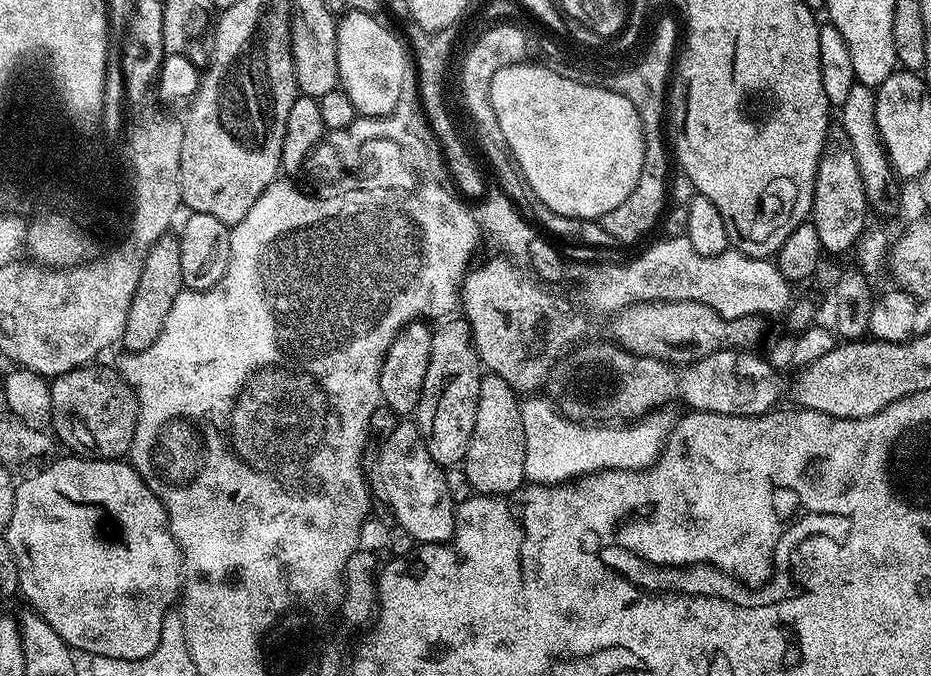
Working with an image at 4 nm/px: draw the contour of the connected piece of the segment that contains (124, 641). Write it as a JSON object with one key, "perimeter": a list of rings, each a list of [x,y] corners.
{"perimeter":[[[68,454],[65,457],[65,460],[53,459],[40,471],[31,473],[27,478],[21,479],[24,481],[16,484],[14,510],[10,514],[6,539],[18,570],[19,595],[21,597],[24,595],[28,599],[27,607],[42,618],[46,618],[46,622],[54,626],[54,631],[64,639],[68,647],[77,653],[88,652],[89,657],[105,656],[119,660],[146,658],[146,654],[150,654],[154,646],[158,646],[158,638],[162,634],[162,618],[166,618],[166,614],[177,603],[184,578],[184,560],[180,556],[180,547],[176,545],[176,539],[172,537],[172,532],[168,528],[168,515],[164,504],[153,494],[150,486],[146,486],[146,482],[136,473],[131,463],[123,459],[94,460],[75,454]]]}

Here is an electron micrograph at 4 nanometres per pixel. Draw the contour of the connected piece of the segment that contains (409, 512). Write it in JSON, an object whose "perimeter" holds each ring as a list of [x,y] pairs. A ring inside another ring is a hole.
{"perimeter":[[[404,418],[392,424],[390,434],[379,441],[380,449],[376,452],[376,461],[370,468],[370,488],[376,496],[392,511],[392,516],[399,527],[404,528],[420,544],[446,544],[456,534],[456,510],[448,493],[441,465],[430,458],[430,450],[426,450],[426,442],[422,438],[420,428],[415,419]]]}

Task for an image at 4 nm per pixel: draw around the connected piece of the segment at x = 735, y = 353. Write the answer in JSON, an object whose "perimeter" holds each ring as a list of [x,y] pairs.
{"perimeter":[[[722,349],[720,352],[690,363],[683,369],[680,376],[680,396],[689,405],[689,409],[698,412],[713,412],[727,416],[763,416],[773,411],[776,404],[784,396],[784,380],[781,373],[772,364],[769,364],[763,355],[755,356],[752,350]]]}

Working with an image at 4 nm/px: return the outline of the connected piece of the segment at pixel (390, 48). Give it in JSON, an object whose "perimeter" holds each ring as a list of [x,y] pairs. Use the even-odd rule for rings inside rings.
{"perimeter":[[[345,12],[336,22],[339,87],[364,118],[391,117],[404,92],[404,79],[410,76],[409,49],[376,18],[371,12]]]}

